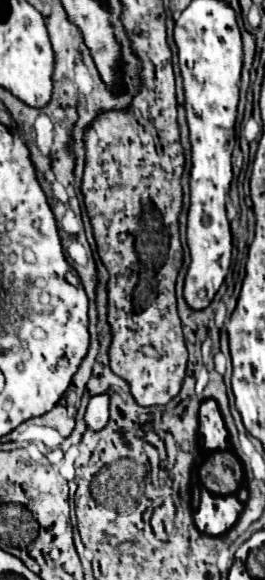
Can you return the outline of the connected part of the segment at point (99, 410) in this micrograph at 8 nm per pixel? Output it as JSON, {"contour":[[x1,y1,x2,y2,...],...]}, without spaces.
{"contour":[[100,394,100,396,94,396,88,404,88,410,86,410,86,424,88,428,104,428,108,422,108,396,106,394]]}

